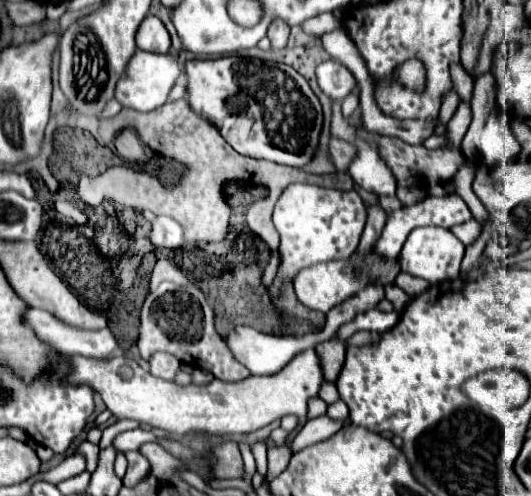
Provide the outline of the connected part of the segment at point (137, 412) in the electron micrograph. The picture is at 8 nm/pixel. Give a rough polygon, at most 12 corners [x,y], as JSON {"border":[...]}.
{"border":[[321,355],[277,375],[177,385],[127,357],[73,357],[117,419],[235,435],[295,415],[323,385]]}

